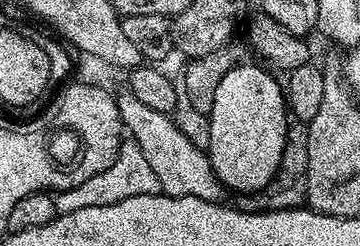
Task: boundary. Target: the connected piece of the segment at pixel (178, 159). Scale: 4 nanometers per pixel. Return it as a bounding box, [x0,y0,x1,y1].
[116,90,227,203]

